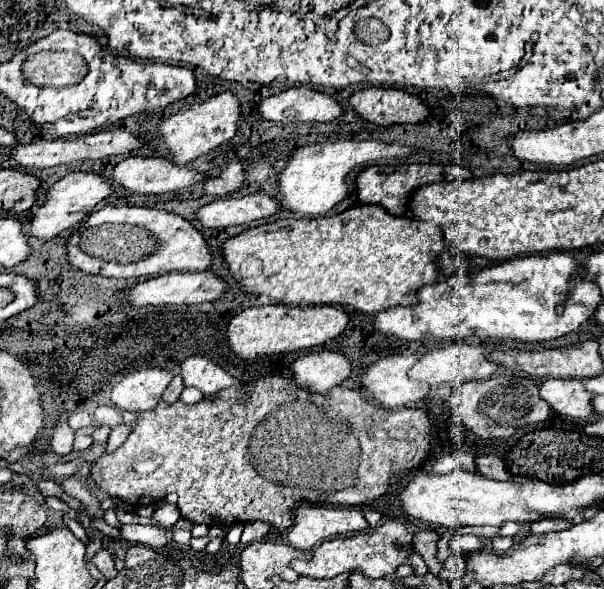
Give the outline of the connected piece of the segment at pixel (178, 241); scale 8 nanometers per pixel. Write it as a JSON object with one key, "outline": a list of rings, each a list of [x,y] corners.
{"outline":[[[104,206],[90,212],[80,232],[66,240],[70,266],[106,278],[140,278],[166,272],[194,272],[210,266],[210,250],[202,234],[178,214],[156,208]]]}

